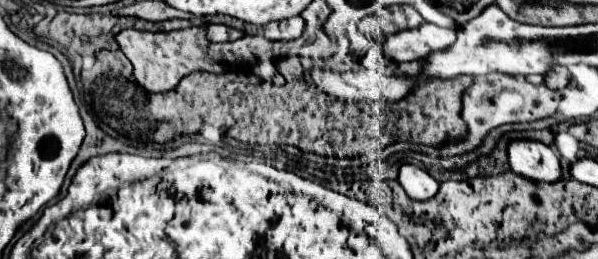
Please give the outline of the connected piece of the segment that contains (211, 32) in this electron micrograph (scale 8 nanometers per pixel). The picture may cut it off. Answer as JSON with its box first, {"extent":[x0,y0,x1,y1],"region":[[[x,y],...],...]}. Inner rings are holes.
{"extent":[206,27,244,43],"region":[[[206,27],[206,37],[212,43],[224,43],[224,41],[234,41],[238,37],[244,37],[244,33],[232,27]]]}

